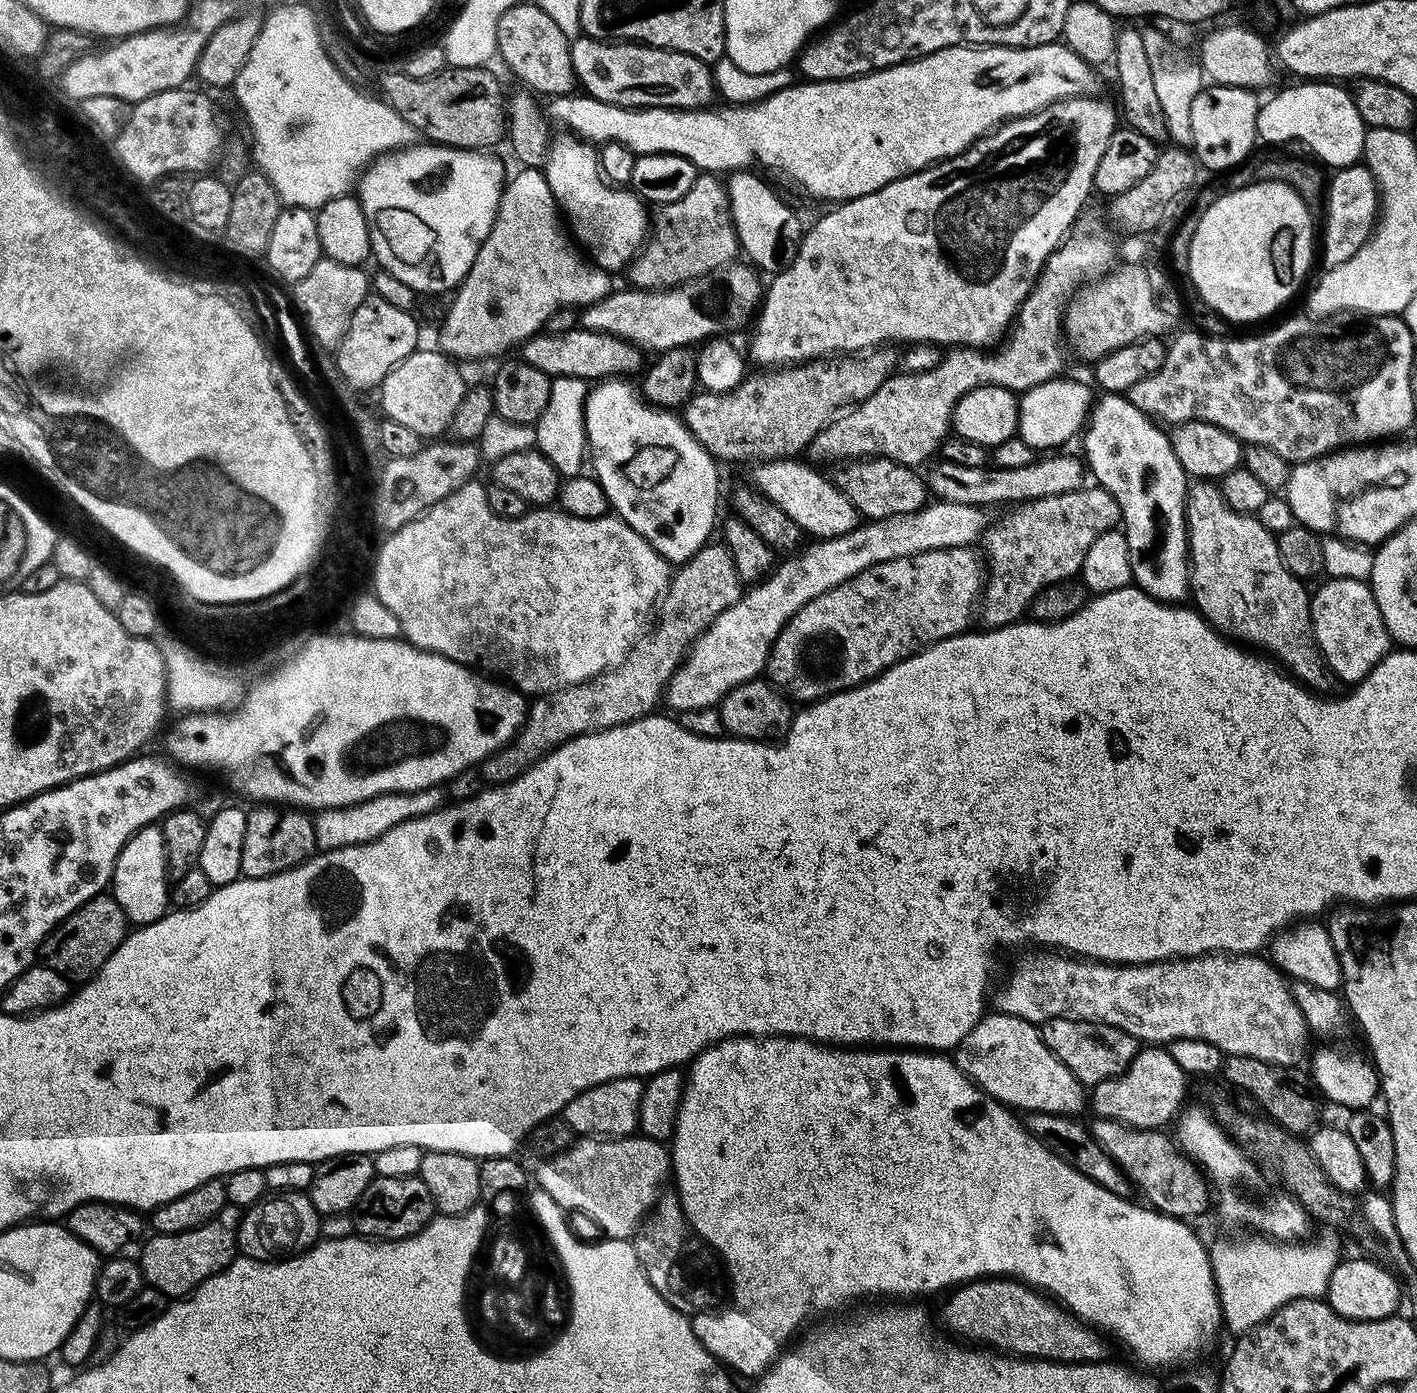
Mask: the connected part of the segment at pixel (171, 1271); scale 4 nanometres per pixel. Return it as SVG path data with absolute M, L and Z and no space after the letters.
M226 1206L215 1220L191 1228L189 1232L152 1234L145 1242L144 1249L138 1253L145 1281L158 1289L163 1296L187 1297L202 1281L209 1280L214 1273L222 1271L237 1259L236 1235L240 1229L241 1215L241 1209Z

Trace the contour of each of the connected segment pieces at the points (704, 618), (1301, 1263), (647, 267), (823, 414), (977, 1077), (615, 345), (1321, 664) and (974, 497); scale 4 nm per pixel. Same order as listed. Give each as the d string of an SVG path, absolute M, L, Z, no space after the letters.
M723 543L705 544L673 571L668 590L658 604L660 621L656 629L654 624L651 631L636 641L623 662L615 668L609 668L593 680L554 690L547 698L533 699L524 717L524 725L516 737L479 765L483 783L488 786L509 784L533 768L546 753L568 740L653 715L657 711L656 703L661 703L670 678L688 655L692 643L712 625L718 614L737 604L740 599L742 585L732 553Z
M1332 1230L1324 1233L1316 1240L1305 1242L1274 1241L1254 1234L1244 1240L1220 1240L1211 1245L1212 1273L1216 1293L1220 1296L1220 1315L1227 1331L1229 1328L1232 1334L1249 1332L1286 1306L1286 1302L1327 1295L1330 1275L1339 1264L1342 1253L1340 1236Z
M716 174L697 175L694 186L669 204L657 204L650 212L650 231L644 247L630 265L631 287L663 292L679 284L699 281L699 276L719 273L737 259L740 242L728 209L725 181Z
M881 346L875 350L865 350L859 354L840 354L835 358L806 360L803 364L777 366L767 370L756 370L748 374L737 388L728 392L697 391L688 399L682 409L682 419L686 427L701 446L717 462L733 460L740 464L743 460L763 462L765 460L791 460L799 457L807 449L814 437L845 410L868 400L882 382L893 375L898 368L898 352L892 346Z
M998 1011L981 1016L979 1022L966 1034L966 1038L962 1038L962 1042L956 1045L954 1059L956 1065L972 1083L1013 1110L1025 1108L1028 1112L1048 1112L1047 1114L1052 1116L1079 1117L1080 1111L1086 1108L1085 1085L1081 1084L1078 1078L1074 1078L1068 1067L1048 1049L1039 1027L1028 1020Z
M579 326L570 329L569 332L558 334L544 332L532 335L523 342L519 351L521 351L518 352L519 359L525 360L530 366L538 366L538 370L553 378L565 376L599 382L609 378L628 378L631 377L631 372L641 371L642 352L635 344L617 336L586 330Z
M1196 482L1189 487L1188 498L1184 506L1184 517L1188 523L1188 555L1190 557L1190 600L1197 612L1220 633L1221 636L1233 641L1239 642L1241 645L1247 646L1252 650L1259 650L1261 653L1267 654L1277 665L1283 666L1295 679L1301 684L1307 686L1316 694L1332 694L1338 681L1335 674L1332 673L1332 667L1324 661L1324 655L1321 654L1320 648L1316 645L1316 639L1312 633L1312 605L1310 603L1310 592L1305 581L1300 580L1294 574L1290 574L1290 570L1286 570L1286 566L1282 566L1282 558L1278 554L1278 546L1276 545L1276 536L1268 533L1268 528L1262 521L1256 520L1255 515L1235 512L1226 502L1223 491L1215 483L1212 482Z
M1058 454L1045 455L1048 456L1045 460L1033 459L1032 463L1026 466L1018 466L1018 470L995 466L971 468L970 466L958 466L954 462L946 462L941 459L936 462L937 464L933 463L931 465L933 468L926 472L926 483L929 493L937 501L945 500L985 510L991 509L991 504L1019 506L1027 504L1029 500L1041 500L1058 494L1070 494L1085 487L1085 461L1079 455L1076 455L1077 457L1054 455Z

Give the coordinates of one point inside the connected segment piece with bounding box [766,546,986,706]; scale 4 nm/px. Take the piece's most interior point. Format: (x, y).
(846, 637)

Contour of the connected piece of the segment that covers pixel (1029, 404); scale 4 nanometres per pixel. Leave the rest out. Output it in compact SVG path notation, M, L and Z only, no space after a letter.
M1059 376L1051 379L1050 382L1040 383L1019 397L1017 435L1033 450L1057 449L1054 447L1068 441L1075 433L1077 435L1087 423L1094 403L1093 389L1090 384L1088 386L1078 380L1066 377Z

